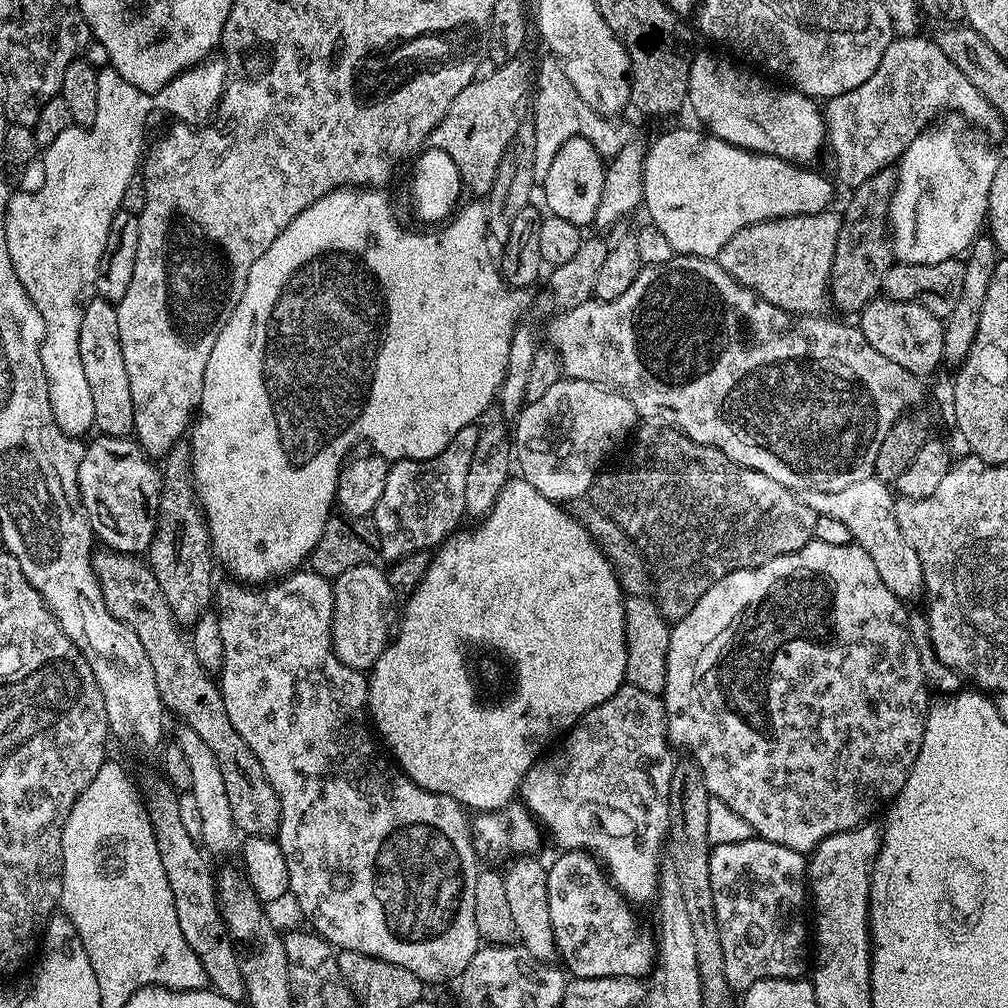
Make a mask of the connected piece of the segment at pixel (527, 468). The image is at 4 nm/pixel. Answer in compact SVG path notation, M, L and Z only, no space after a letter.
M566 376L555 380L552 386L548 387L546 393L539 400L530 402L524 406L515 419L516 423L516 440L514 439L514 460L521 476L521 479L527 481L528 484L534 486L540 494L546 498L557 502L569 502L585 497L590 491L593 481L596 479L600 467L600 462L604 461L628 436L636 422L639 422L640 415L631 399L619 390L614 391L605 385L596 384L590 380L574 379Z

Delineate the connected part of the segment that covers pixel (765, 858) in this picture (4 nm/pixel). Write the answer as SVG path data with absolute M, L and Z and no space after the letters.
M759 838L715 845L709 854L715 917L724 951L729 989L743 990L759 980L795 980L810 968L810 885L805 853Z

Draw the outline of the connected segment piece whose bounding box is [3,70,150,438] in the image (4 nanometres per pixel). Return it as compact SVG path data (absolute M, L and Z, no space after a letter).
M100 70L96 73L96 117L91 125L70 126L62 130L54 142L46 145L42 152L44 177L40 180L40 189L37 192L13 191L8 197L8 213L3 220L6 246L14 270L44 319L44 344L40 353L48 379L52 413L60 429L73 438L87 437L87 432L93 431L96 422L94 397L90 394L86 372L82 370L82 358L78 354L78 330L82 326L84 306L90 299L88 291L95 286L96 280L98 284L102 272L112 220L121 211L126 186L138 176L142 164L142 153L146 148L144 123L150 113L149 93L130 86L122 74L105 72Z

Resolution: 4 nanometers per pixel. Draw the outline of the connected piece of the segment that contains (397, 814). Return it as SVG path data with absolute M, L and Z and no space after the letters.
M296 570L264 587L245 586L240 582L219 585L214 600L219 608L222 630L222 666L218 673L220 693L234 722L234 730L242 734L246 746L258 758L270 786L280 800L280 849L286 858L288 886L291 895L296 895L296 904L312 916L311 927L316 935L323 936L333 949L346 952L361 952L391 964L410 970L425 982L431 980L455 981L470 966L470 958L482 946L478 926L474 922L474 882L477 845L474 843L474 828L469 813L463 804L441 792L431 792L418 786L383 751L376 749L377 737L370 727L370 716L366 711L368 702L368 681L363 671L343 664L332 648L332 611L334 610L333 581L311 570Z

